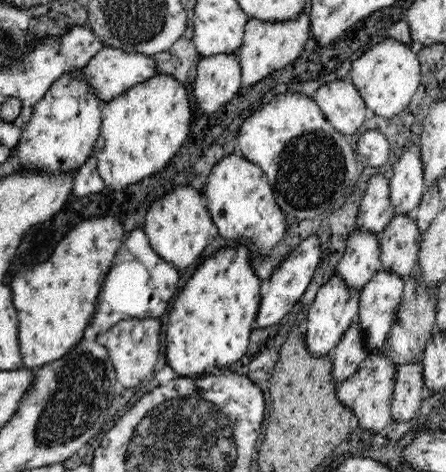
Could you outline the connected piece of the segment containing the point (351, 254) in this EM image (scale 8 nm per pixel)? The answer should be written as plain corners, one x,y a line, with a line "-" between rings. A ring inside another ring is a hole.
358,230
348,238
344,255
336,266
336,275
344,280
348,288
360,293
380,270
382,262
376,235

